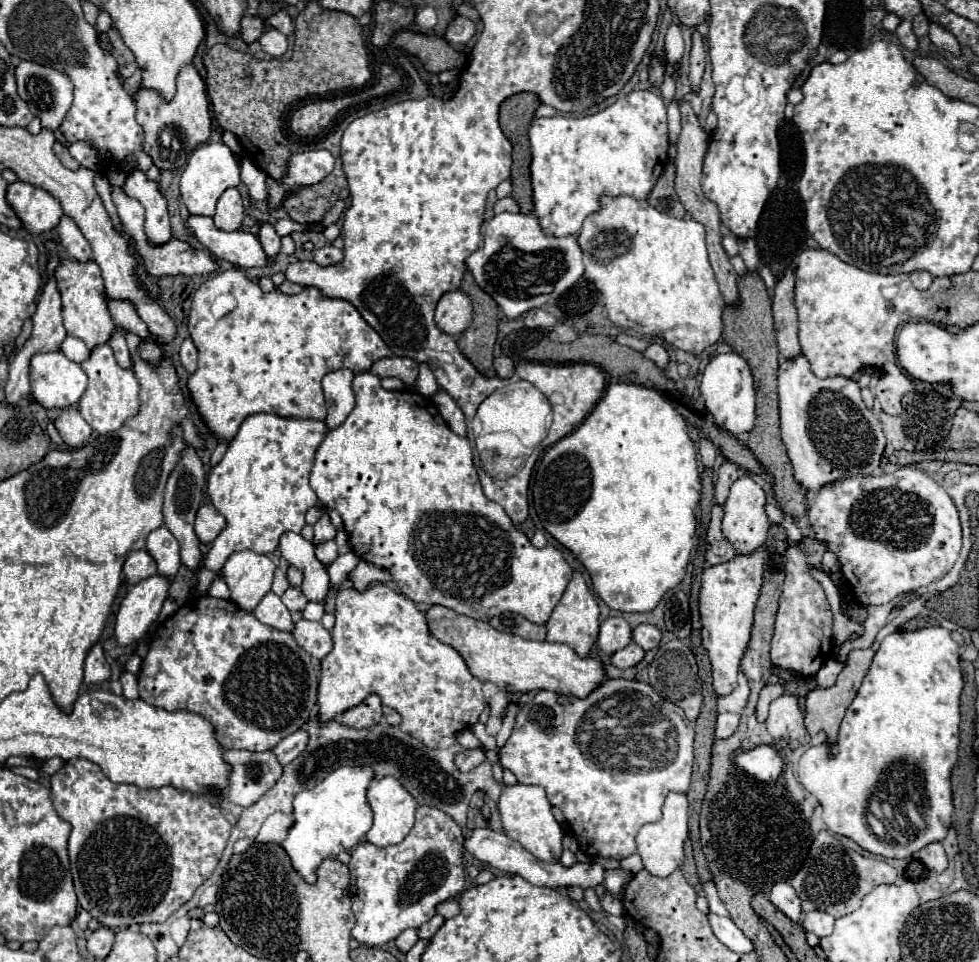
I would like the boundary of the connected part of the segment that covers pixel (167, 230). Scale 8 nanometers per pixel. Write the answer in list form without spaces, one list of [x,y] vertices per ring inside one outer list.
[[[135,170],[127,176],[123,190],[129,198],[135,198],[145,208],[145,234],[151,244],[159,246],[171,240],[171,226],[169,226],[169,212],[167,200],[159,190],[159,182],[149,180],[143,172]]]

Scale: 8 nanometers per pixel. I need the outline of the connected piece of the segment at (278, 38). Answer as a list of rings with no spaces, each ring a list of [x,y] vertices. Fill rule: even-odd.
[[[267,28],[263,32],[263,36],[259,38],[259,44],[261,44],[263,52],[271,54],[273,58],[279,58],[287,52],[287,36],[279,34],[279,30],[275,30],[275,28]]]

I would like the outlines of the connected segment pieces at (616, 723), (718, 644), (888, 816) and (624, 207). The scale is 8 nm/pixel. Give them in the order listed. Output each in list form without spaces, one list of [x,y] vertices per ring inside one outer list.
[[[607,678],[585,698],[561,696],[561,694],[555,694],[555,692],[549,692],[549,690],[537,692],[535,698],[519,710],[513,734],[509,736],[505,746],[497,748],[497,756],[499,756],[501,766],[505,770],[511,770],[517,776],[519,784],[529,782],[529,784],[537,784],[537,786],[545,788],[547,800],[553,806],[563,810],[565,820],[567,820],[567,824],[569,824],[569,828],[571,828],[573,836],[577,838],[579,848],[583,852],[587,852],[589,856],[603,856],[603,858],[623,860],[623,858],[637,852],[635,836],[637,836],[639,828],[643,824],[657,822],[661,818],[661,806],[663,806],[665,796],[669,792],[687,792],[689,780],[691,780],[691,766],[693,766],[693,724],[687,722],[687,718],[685,718],[685,714],[683,714],[683,710],[679,706],[675,706],[671,700],[661,698],[649,684],[639,682],[639,680],[625,680],[625,678]]]
[[[761,546],[753,554],[737,554],[729,562],[705,568],[701,574],[701,596],[699,596],[699,610],[703,624],[701,640],[711,660],[713,688],[717,696],[727,696],[737,686],[741,658],[750,640],[753,608],[763,582],[765,556],[767,548]]]
[[[932,626],[915,630],[915,632],[893,632],[883,638],[879,650],[875,652],[873,664],[869,672],[863,678],[863,684],[847,708],[847,714],[841,722],[839,734],[837,734],[837,754],[831,754],[831,746],[823,742],[821,746],[811,746],[805,750],[799,762],[799,780],[805,786],[807,792],[811,792],[823,808],[823,820],[829,826],[831,832],[847,836],[855,840],[863,850],[885,856],[888,859],[911,859],[917,850],[931,842],[941,842],[947,836],[947,830],[951,826],[951,816],[953,816],[953,802],[951,802],[951,770],[957,762],[957,746],[959,746],[959,724],[960,724],[960,695],[963,690],[963,676],[959,668],[959,648],[953,642],[949,630],[941,626]]]
[[[603,196],[599,198],[599,210],[585,218],[583,228],[577,234],[577,242],[583,250],[583,276],[595,284],[609,320],[615,326],[631,328],[643,336],[663,336],[671,346],[697,356],[721,338],[721,314],[725,302],[707,258],[705,226],[697,220],[685,219],[693,219],[687,210],[683,218],[673,218],[657,212],[647,204],[647,200],[635,200],[631,196]]]

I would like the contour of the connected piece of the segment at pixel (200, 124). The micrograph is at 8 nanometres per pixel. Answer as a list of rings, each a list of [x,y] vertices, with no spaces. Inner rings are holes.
[[[187,64],[177,74],[177,92],[173,100],[165,100],[157,90],[147,90],[143,86],[133,94],[137,106],[137,122],[143,126],[145,142],[143,150],[153,158],[153,164],[161,170],[177,170],[187,164],[191,152],[205,144],[211,136],[211,114],[209,100],[205,92],[205,82],[199,72]]]

